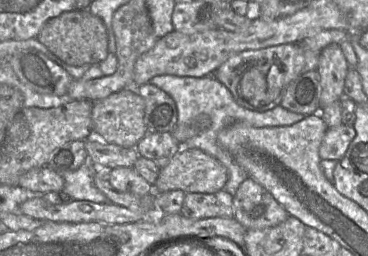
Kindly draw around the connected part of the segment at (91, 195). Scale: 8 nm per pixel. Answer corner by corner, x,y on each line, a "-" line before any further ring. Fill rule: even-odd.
87,156
85,162
77,170
62,174
65,182
63,192
72,200
108,203
107,197
94,184
94,176
99,170
101,169

